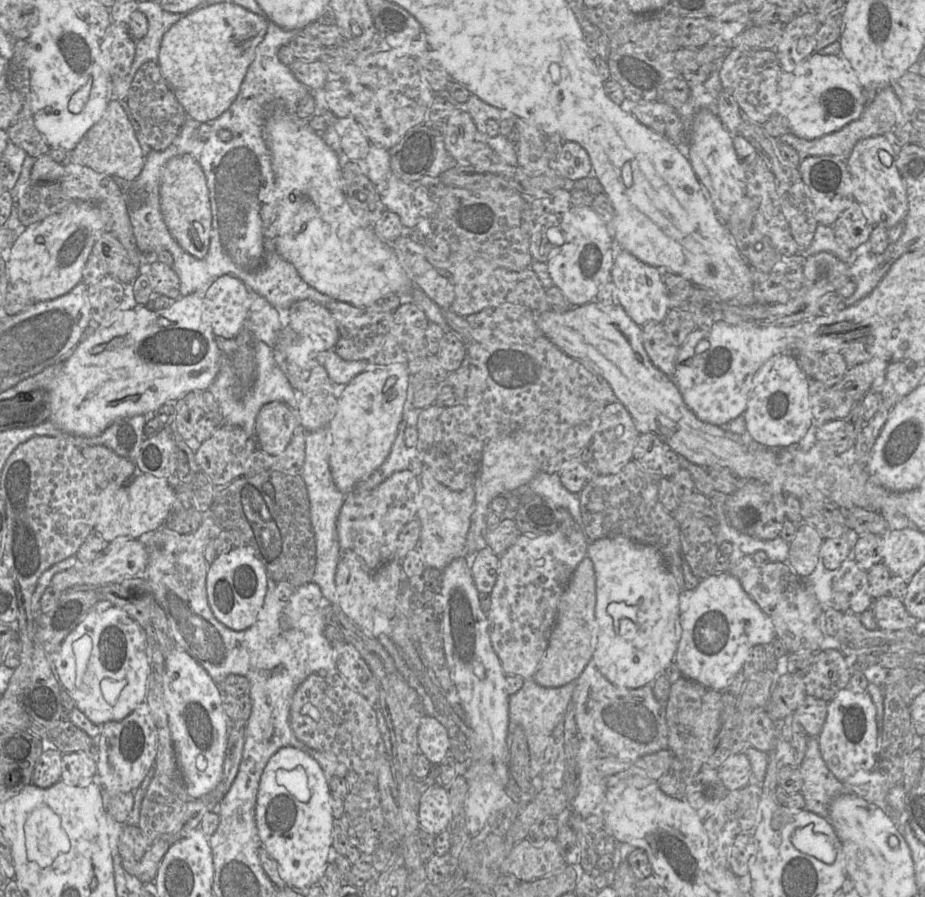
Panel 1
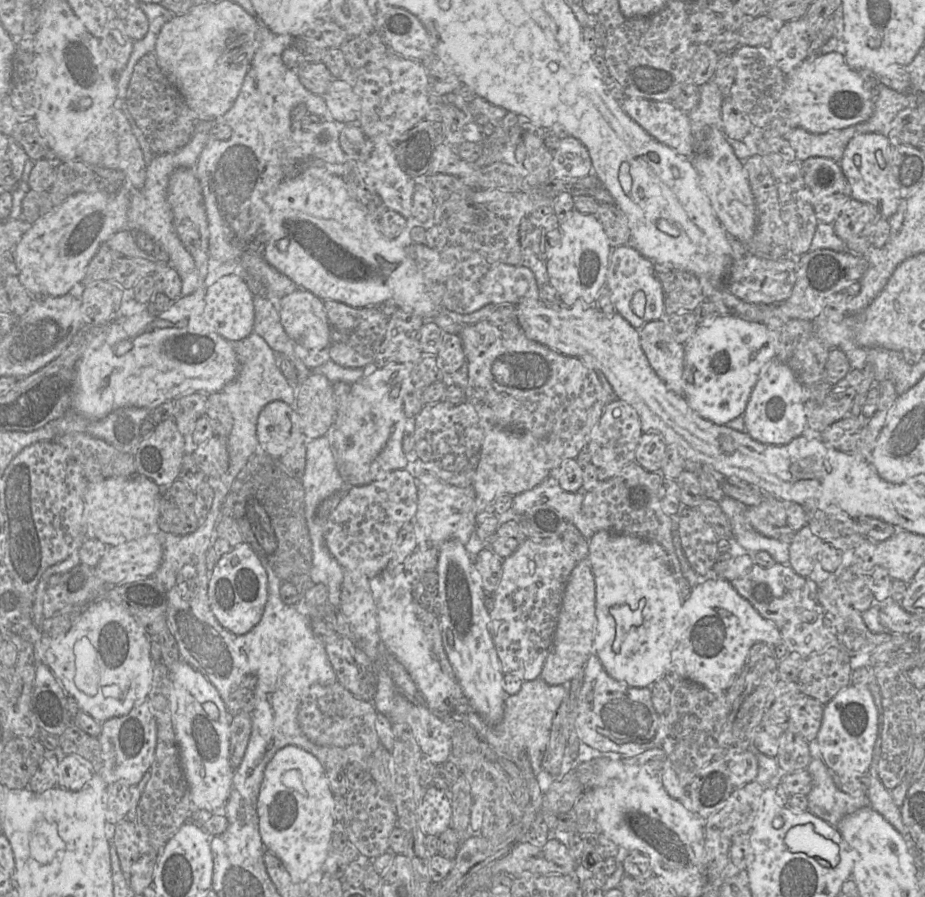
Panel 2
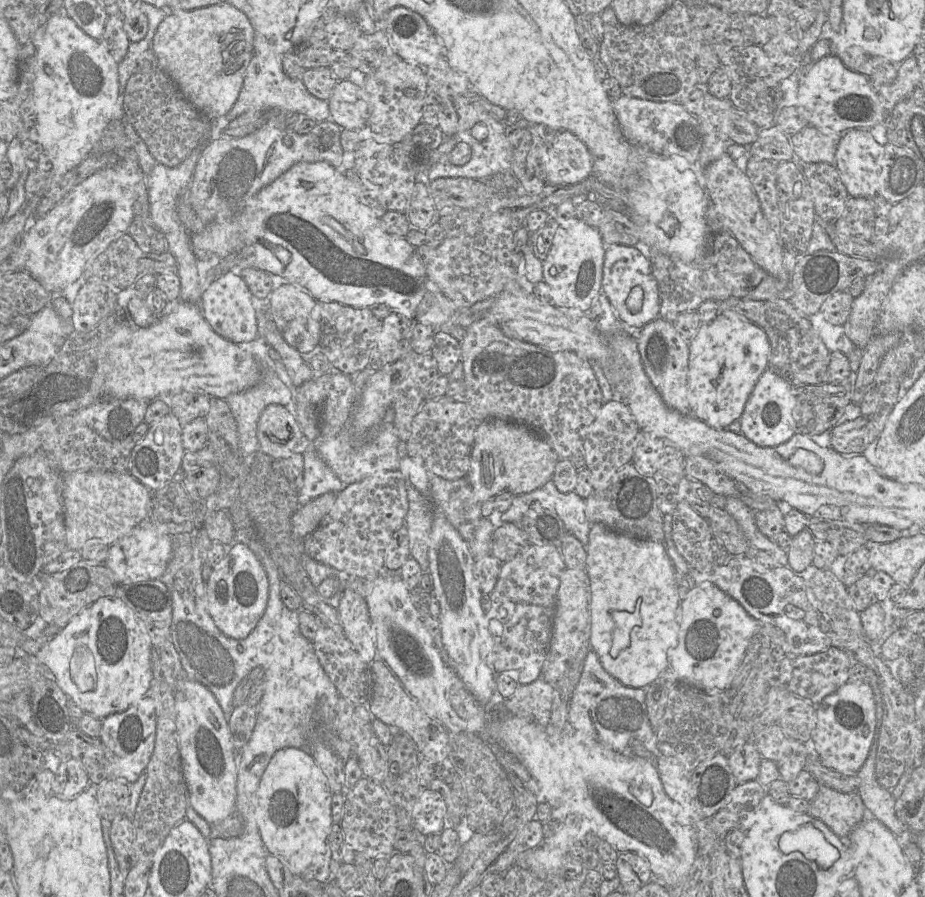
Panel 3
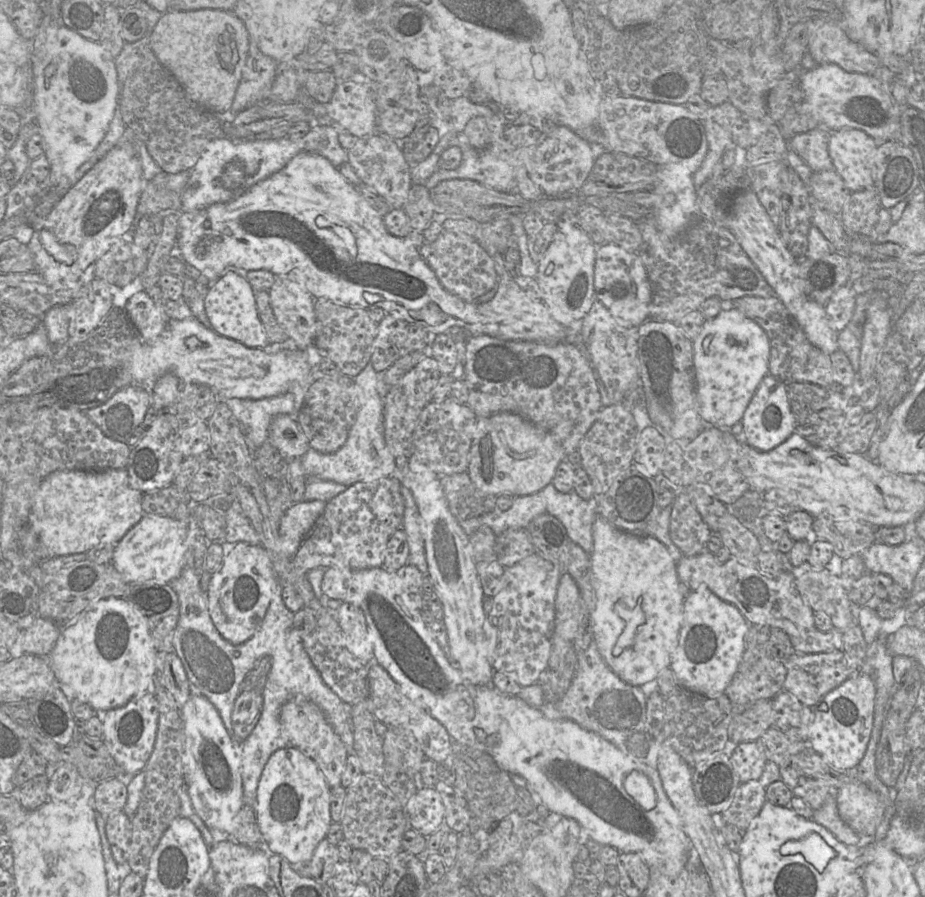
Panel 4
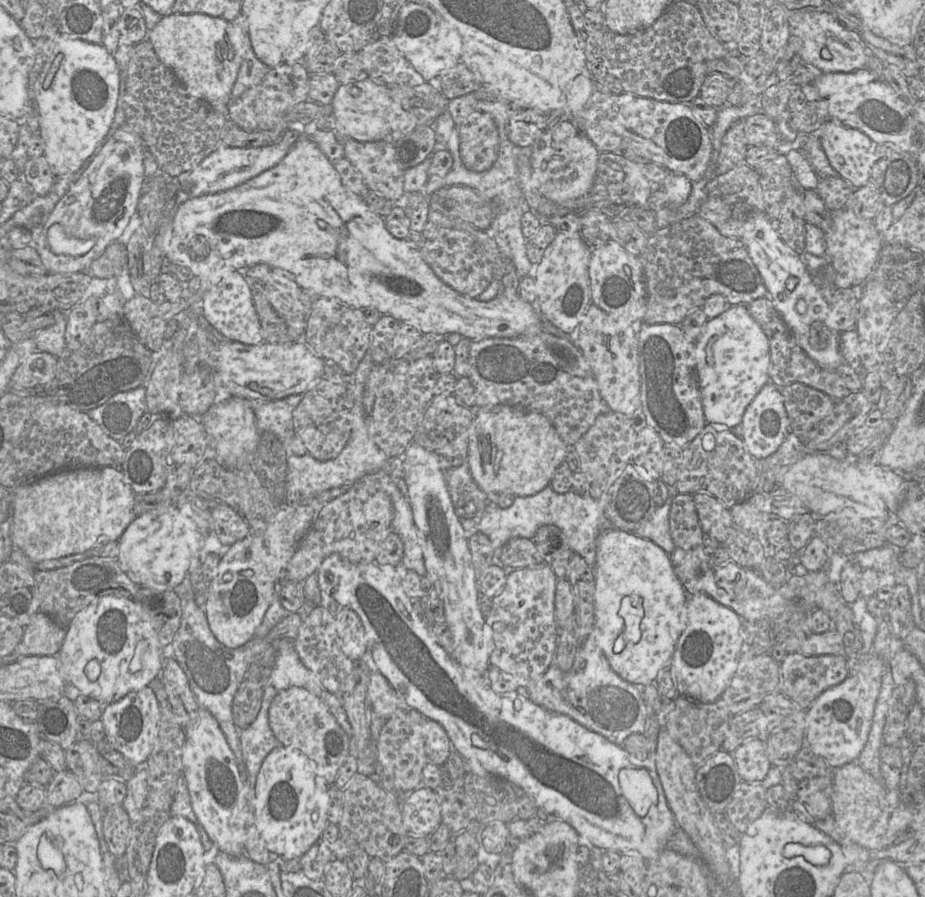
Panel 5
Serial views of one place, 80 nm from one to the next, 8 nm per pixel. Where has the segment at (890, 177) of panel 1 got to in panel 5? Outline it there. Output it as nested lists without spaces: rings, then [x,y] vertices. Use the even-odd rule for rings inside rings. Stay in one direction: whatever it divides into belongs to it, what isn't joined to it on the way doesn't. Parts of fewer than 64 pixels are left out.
[[[829,119],[818,135],[827,159],[838,176],[853,189],[870,182],[876,144],[865,133]]]

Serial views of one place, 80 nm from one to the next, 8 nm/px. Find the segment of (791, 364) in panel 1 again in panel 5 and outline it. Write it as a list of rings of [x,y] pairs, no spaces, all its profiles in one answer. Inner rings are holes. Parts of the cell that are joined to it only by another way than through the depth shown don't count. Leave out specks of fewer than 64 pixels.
[[[772,382],[765,384],[760,392],[747,406],[742,422],[742,439],[749,453],[758,461],[774,454],[785,441],[790,432],[790,421],[780,389]]]

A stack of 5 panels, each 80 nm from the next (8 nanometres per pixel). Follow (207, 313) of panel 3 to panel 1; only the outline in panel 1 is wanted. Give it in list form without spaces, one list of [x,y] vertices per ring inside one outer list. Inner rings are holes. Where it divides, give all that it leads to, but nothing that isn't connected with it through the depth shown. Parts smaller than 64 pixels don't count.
[[[232,275],[213,281],[204,298],[205,315],[215,337],[235,339],[249,312],[249,288]]]

